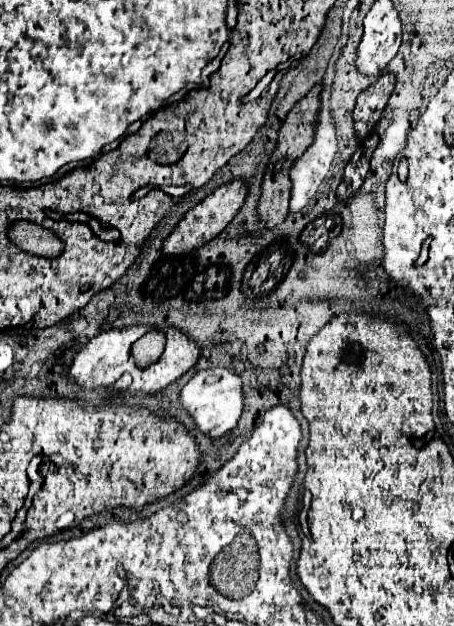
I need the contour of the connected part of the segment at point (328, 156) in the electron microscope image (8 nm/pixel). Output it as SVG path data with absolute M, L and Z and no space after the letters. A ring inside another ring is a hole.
M334 50L332 59L330 59L330 65L328 65L328 71L322 79L324 83L324 91L322 91L322 109L320 109L320 119L318 119L318 125L316 125L316 137L314 137L314 143L312 147L308 147L308 151L296 159L296 163L292 165L292 171L290 171L290 179L292 179L292 197L290 197L290 213L294 211L300 211L302 207L308 205L308 201L316 195L316 189L318 185L324 181L324 177L328 175L328 169L332 165L332 159L338 151L338 137L336 137L336 127L334 127L334 119L332 119L332 113L330 113L330 89L332 89L332 83L334 83L334 73L336 73L336 63L340 58L342 50Z

